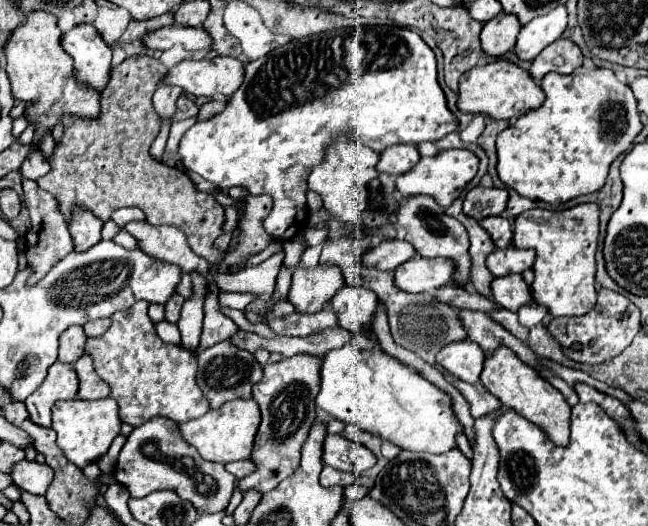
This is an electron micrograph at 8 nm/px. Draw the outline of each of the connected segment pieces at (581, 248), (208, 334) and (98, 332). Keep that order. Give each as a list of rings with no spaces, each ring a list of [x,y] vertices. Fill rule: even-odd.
[[[581,203],[565,211],[547,211],[547,209],[529,209],[521,213],[515,219],[515,231],[513,231],[513,245],[517,249],[535,249],[537,259],[533,265],[535,271],[535,281],[531,285],[533,299],[549,309],[553,317],[559,315],[585,315],[591,311],[597,299],[595,291],[595,253],[599,245],[599,215],[601,207],[597,203]]]
[[[205,297],[205,319],[203,319],[203,333],[199,347],[211,347],[213,343],[229,339],[237,331],[239,327],[219,311],[219,299]]]
[[[97,319],[97,321],[89,321],[89,323],[83,325],[85,335],[87,335],[87,337],[101,337],[103,331],[109,329],[109,323],[111,323],[111,319]]]

